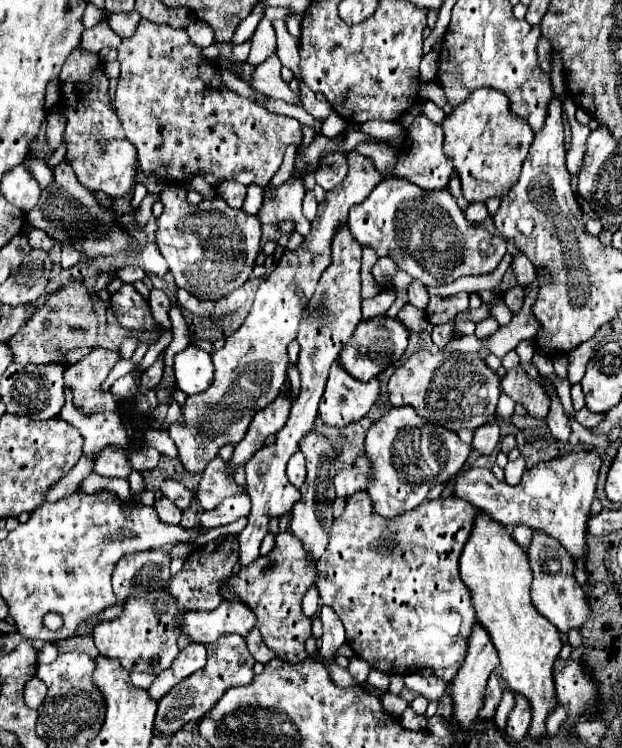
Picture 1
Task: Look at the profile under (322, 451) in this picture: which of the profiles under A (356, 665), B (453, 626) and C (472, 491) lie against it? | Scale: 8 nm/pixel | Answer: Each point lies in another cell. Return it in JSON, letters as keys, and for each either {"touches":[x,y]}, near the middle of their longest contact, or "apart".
{"A":"apart","B":{"touches":[327,544]},"C":"apart"}

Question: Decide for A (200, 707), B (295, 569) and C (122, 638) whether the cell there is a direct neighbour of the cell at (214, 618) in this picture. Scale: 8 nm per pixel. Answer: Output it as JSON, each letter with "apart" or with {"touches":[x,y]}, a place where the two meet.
{"A":{"touches":[227,634]},"B":{"touches":[246,604]},"C":{"touches":[182,621]}}

